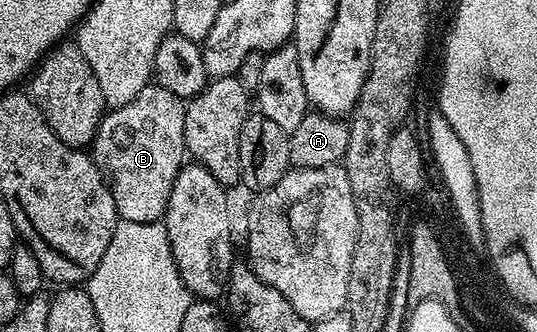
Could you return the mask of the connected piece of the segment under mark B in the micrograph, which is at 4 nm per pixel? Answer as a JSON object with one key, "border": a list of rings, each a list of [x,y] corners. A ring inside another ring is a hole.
{"border":[[[149,84],[132,102],[109,109],[102,117],[90,153],[106,177],[121,221],[157,223],[165,215],[172,186],[186,162],[185,113],[183,97]]]}

